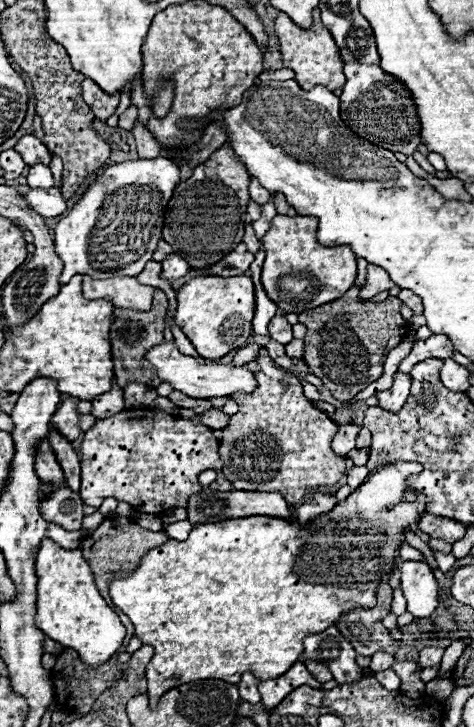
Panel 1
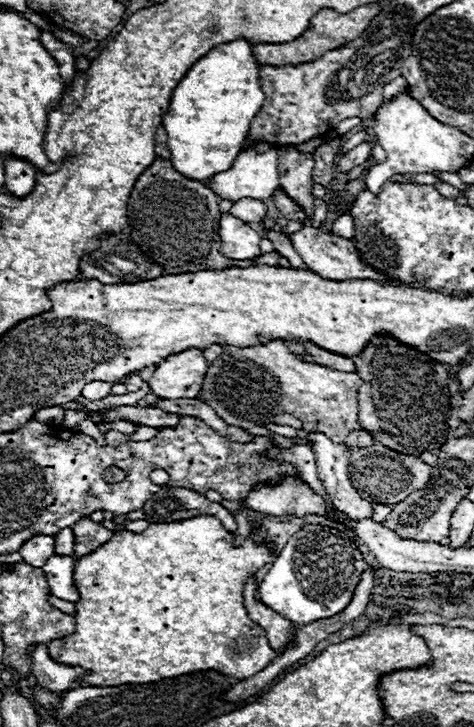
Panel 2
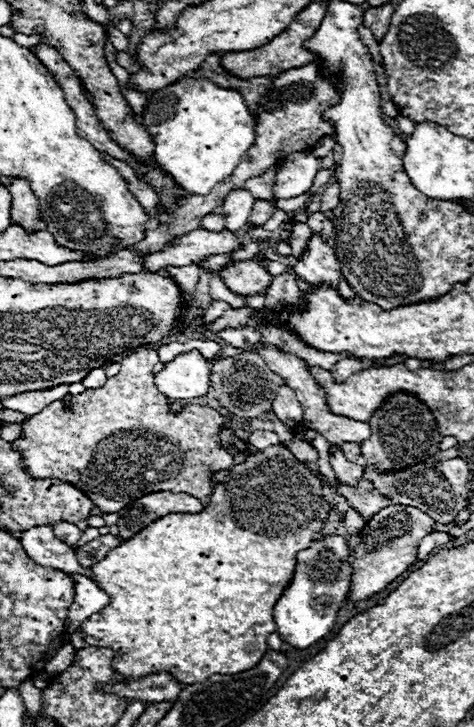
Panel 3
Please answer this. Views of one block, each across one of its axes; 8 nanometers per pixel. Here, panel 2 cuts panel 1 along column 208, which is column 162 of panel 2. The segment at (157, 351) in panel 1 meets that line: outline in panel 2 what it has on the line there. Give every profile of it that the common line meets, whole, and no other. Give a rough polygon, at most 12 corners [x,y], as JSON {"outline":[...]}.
{"outline":[[200,348],[172,354],[148,380],[166,400],[198,398]]}

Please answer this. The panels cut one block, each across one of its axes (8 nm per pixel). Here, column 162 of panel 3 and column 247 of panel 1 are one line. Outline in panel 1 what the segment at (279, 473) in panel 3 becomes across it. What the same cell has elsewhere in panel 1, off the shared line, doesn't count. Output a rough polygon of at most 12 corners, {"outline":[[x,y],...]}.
{"outline":[[422,464],[306,526],[194,526],[110,584],[180,684],[272,680],[374,608]]}

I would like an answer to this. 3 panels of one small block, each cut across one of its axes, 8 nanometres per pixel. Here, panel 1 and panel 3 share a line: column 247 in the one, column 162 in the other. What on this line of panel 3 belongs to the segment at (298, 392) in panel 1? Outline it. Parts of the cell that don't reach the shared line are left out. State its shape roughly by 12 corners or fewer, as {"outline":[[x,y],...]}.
{"outline":[[156,350],[22,422],[32,476],[106,514],[230,470],[224,416],[168,410]]}

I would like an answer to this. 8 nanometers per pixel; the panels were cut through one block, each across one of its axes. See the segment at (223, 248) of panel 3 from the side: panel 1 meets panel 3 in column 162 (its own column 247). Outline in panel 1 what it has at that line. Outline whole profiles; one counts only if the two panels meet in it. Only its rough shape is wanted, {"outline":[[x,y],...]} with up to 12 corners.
{"outline":[[238,244],[208,272],[224,278],[240,276],[254,262],[246,244]]}

